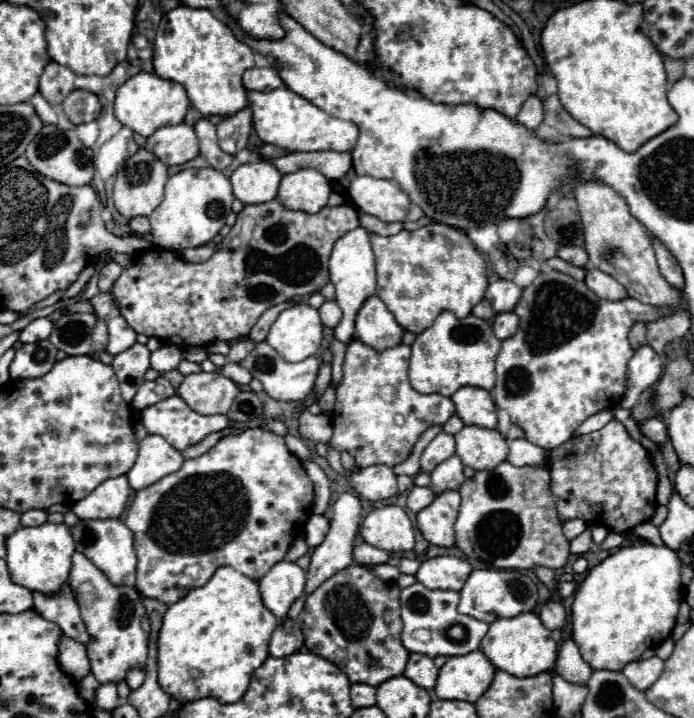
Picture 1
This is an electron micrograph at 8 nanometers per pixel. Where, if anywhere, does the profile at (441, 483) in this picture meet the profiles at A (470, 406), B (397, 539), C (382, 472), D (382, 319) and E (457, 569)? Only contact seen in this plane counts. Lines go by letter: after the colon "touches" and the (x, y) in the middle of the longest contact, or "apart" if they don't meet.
A: apart
B: apart
C: apart
D: apart
E: apart

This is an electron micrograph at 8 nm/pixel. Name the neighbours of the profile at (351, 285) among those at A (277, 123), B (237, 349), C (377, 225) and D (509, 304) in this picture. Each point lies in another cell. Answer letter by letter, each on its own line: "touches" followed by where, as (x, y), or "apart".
A: apart
B: apart
C: touches (365, 229)
D: apart

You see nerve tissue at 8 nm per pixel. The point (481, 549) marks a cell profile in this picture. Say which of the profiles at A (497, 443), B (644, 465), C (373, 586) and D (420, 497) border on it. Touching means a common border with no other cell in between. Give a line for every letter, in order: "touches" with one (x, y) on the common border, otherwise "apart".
A: touches (492, 468)
B: touches (554, 495)
C: apart
D: apart

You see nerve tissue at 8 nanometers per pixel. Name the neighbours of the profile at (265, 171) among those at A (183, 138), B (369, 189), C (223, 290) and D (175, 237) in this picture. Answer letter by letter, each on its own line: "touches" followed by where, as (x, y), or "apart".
A: apart
B: apart
C: touches (261, 202)
D: touches (231, 188)

